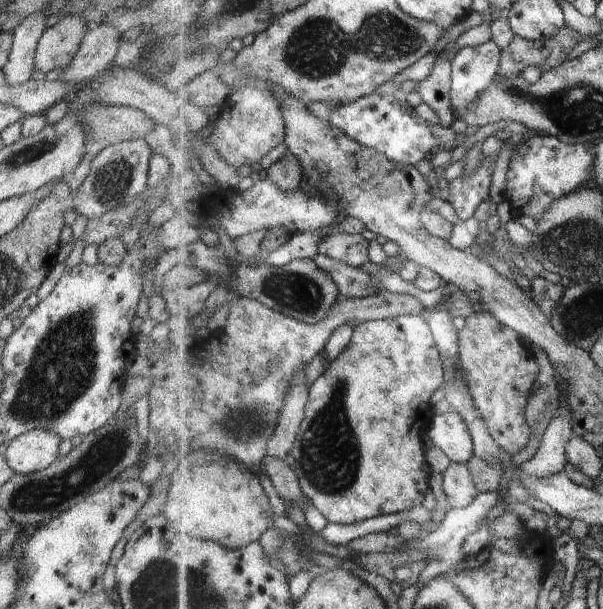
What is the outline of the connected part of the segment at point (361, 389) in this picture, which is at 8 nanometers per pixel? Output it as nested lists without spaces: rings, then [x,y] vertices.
[[[400,313],[398,318],[373,320],[355,327],[351,346],[337,360],[332,361],[330,367],[313,383],[311,400],[307,405],[307,418],[303,421],[295,448],[292,450],[296,462],[294,469],[299,476],[307,498],[329,522],[353,524],[353,522],[363,522],[363,520],[369,520],[369,518],[375,518],[375,516],[381,516],[381,514],[397,514],[397,512],[405,512],[405,510],[413,510],[413,508],[422,506],[421,504],[427,500],[429,490],[432,489],[431,472],[427,464],[425,436],[427,436],[427,432],[430,434],[433,419],[425,414],[425,408],[421,404],[431,400],[431,396],[441,389],[441,386],[444,386],[445,383],[446,371],[442,352],[438,347],[428,320],[421,314]]]

